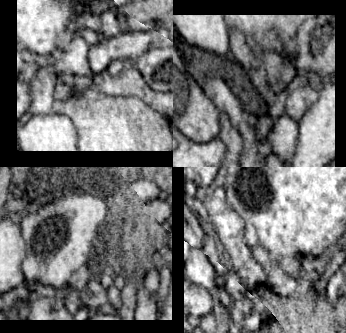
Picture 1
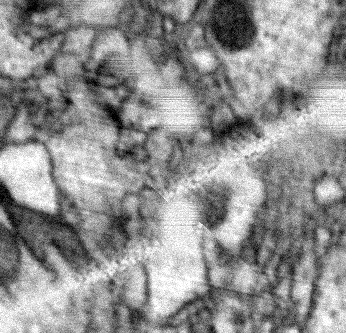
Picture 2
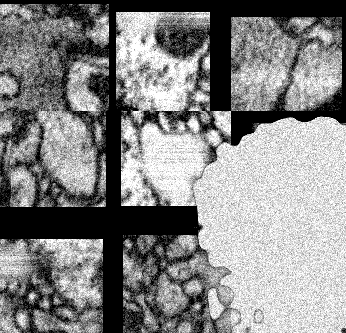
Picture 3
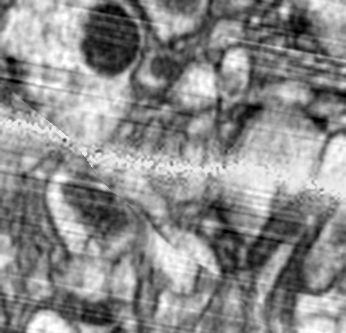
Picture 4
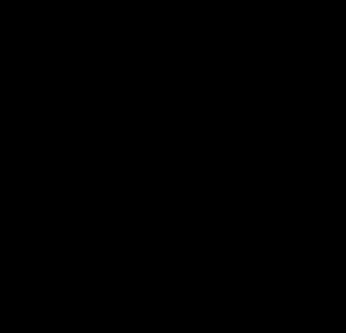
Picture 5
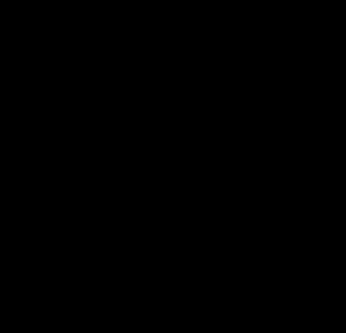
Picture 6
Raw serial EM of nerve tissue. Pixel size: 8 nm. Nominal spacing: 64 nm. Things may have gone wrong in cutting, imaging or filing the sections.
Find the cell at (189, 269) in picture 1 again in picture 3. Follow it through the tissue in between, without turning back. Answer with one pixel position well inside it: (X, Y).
(184, 243)

